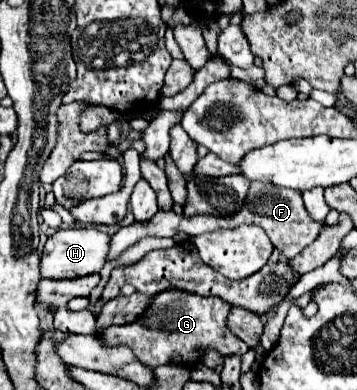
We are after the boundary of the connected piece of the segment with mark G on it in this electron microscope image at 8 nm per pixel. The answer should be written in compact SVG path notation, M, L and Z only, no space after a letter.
M162 291L154 297L152 305L144 311L144 315L130 325L112 325L108 327L100 337L104 345L126 345L134 351L134 355L150 365L166 365L166 363L178 363L186 367L194 367L200 357L208 349L216 349L224 357L228 355L244 355L248 351L248 345L234 337L234 333L226 327L226 317L230 313L232 305L218 297L198 297L184 291Z

